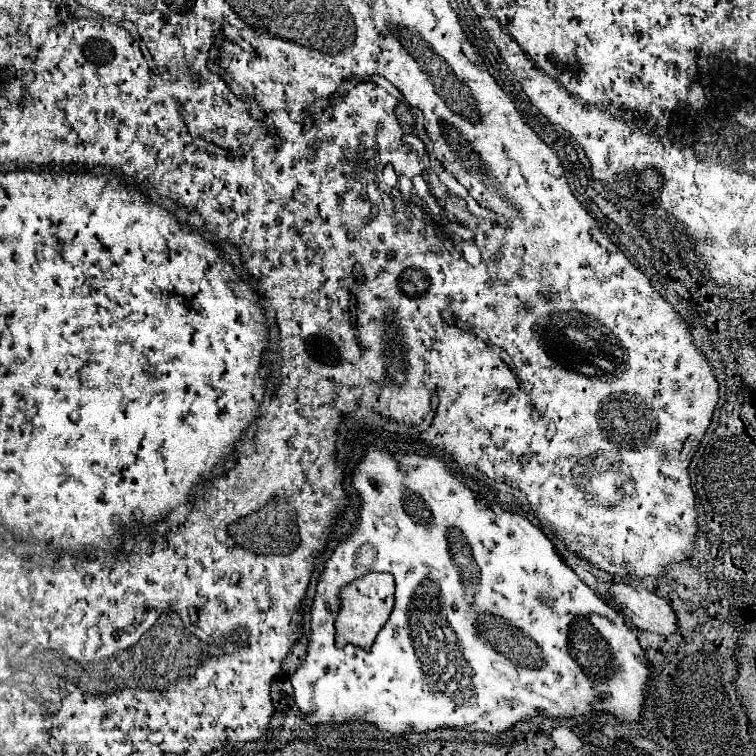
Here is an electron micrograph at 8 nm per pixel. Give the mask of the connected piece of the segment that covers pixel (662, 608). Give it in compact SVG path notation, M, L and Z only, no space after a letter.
M611 582L609 594L615 600L617 608L625 616L629 616L637 628L663 634L663 636L677 630L675 612L657 594L625 582Z

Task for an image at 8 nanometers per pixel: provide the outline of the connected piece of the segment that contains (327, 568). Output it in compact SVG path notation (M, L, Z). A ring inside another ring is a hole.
M367 446L365 448L365 456L357 462L355 470L353 470L353 476L351 476L351 486L357 490L359 498L361 498L361 506L359 506L359 514L357 514L357 522L351 526L351 532L341 540L337 542L337 546L333 548L333 552L329 554L329 558L325 560L325 566L323 566L323 572L319 576L319 584L317 584L317 592L315 592L315 598L313 598L313 604L311 604L311 636L309 636L309 644L307 644L307 654L305 654L305 660L297 666L295 674L291 676L291 684L293 684L293 690L295 690L295 702L299 706L299 710L303 712L305 720L309 724L327 724L327 722L349 722L349 720L361 720L361 722L367 722L367 724L375 724L379 726L381 730L385 732L391 732L395 736L403 736L407 730L415 730L415 732L425 732L425 730L435 730L435 728L441 728L441 726L453 726L453 728L465 728L465 730L485 730L489 734L499 734L507 728L511 728L513 724L529 718L529 716L537 716L537 714L545 714L545 716L553 716L553 718L569 718L569 716L583 716L583 714L589 714L593 710L605 710L605 712L611 712L615 714L619 720L639 720L639 714L643 712L643 690L645 690L645 682L647 682L647 676L649 676L649 664L645 660L645 654L635 638L635 634L625 626L625 620L623 616L613 610L605 600L601 600L569 566L563 564L563 560L559 558L559 554L555 552L551 540L537 528L533 526L527 518L515 514L515 512L509 512L509 510L503 510L501 506L485 500L485 498L479 498L477 492L469 490L461 480L455 478L455 474L449 470L447 462L437 458L437 456L425 456L425 454L419 454L419 452L389 452L389 450L381 450L377 446ZM367 572L389 572L393 574L395 578L395 606L393 606L393 612L387 620L387 624L381 628L381 632L377 634L375 638L375 644L371 646L369 652L357 648L357 646L343 646L343 648L337 648L335 646L335 628L333 628L333 622L335 622L335 610L337 610L337 594L339 594L339 588L345 586L345 582L357 578L357 574L367 574ZM413 632L417 632L417 654L415 654L415 642L413 642Z

